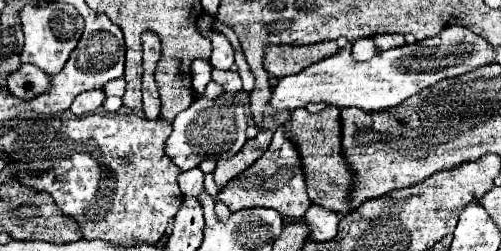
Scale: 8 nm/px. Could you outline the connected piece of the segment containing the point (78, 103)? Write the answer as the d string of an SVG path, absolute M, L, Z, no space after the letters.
M89 90L89 92L79 94L79 96L73 100L73 104L71 104L69 110L71 110L75 116L91 114L91 112L95 112L95 110L103 104L103 100L105 100L103 90Z

